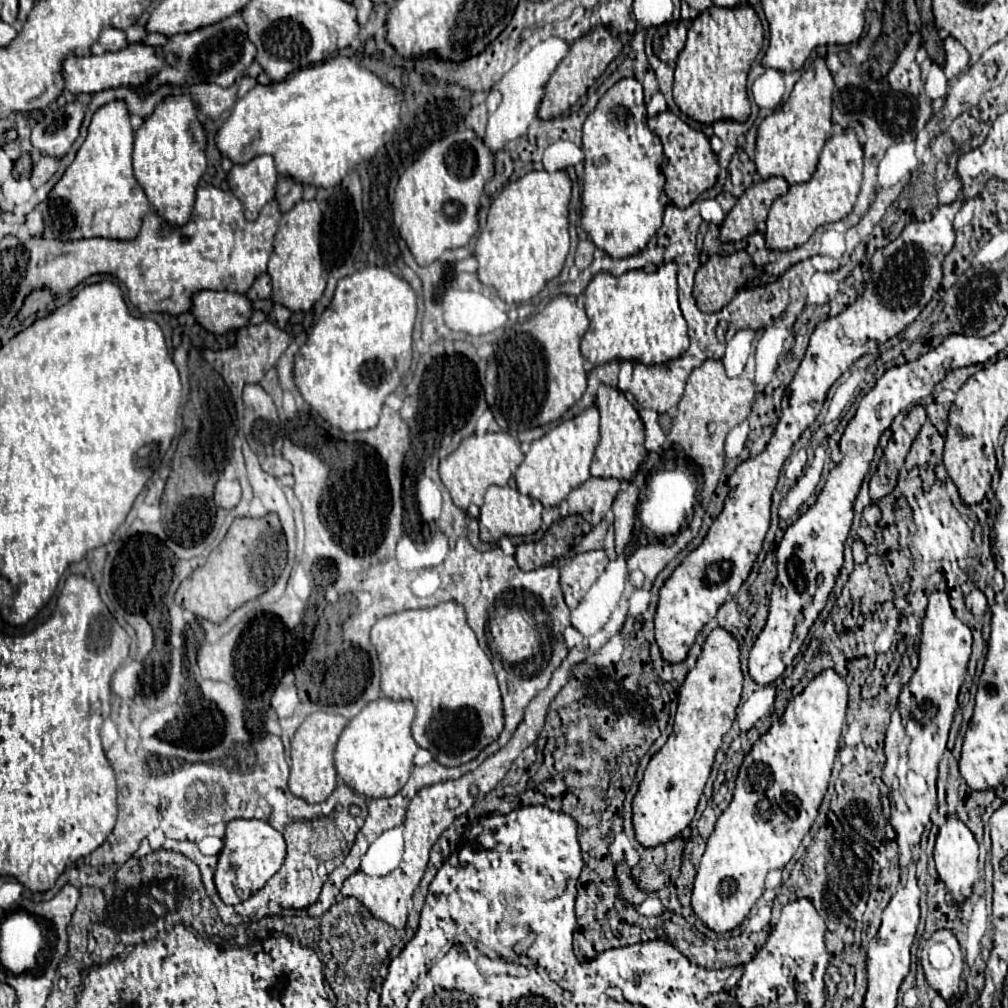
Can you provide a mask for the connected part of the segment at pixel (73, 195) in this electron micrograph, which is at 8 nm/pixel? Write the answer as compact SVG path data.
M114 101L98 109L92 117L88 137L76 153L74 163L66 169L62 179L54 185L48 199L40 203L28 217L26 227L30 235L44 239L122 239L130 241L138 235L150 203L132 173L132 141L130 115L122 101Z

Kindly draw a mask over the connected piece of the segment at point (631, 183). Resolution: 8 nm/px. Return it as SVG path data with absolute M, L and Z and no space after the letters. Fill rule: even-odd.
M622 79L610 87L598 101L596 109L588 115L582 135L584 151L584 191L582 191L582 229L590 235L594 245L614 259L624 259L626 255L638 255L648 243L648 239L662 225L664 205L660 203L664 191L662 175L662 145L652 135L646 125L646 105L642 95L642 85L636 79Z

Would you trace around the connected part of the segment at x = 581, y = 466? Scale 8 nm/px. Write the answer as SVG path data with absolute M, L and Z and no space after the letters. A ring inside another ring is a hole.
M590 407L582 411L578 417L562 421L554 429L550 429L542 439L530 445L526 459L516 469L516 485L522 495L538 499L546 509L560 505L568 493L580 487L584 481L590 479L590 463L594 459L600 433L598 433L598 409Z

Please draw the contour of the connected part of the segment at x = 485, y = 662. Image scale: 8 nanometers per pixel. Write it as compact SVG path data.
M440 603L432 609L418 609L418 611L402 611L402 613L396 613L396 615L390 615L390 617L384 617L380 619L374 627L372 627L372 645L376 647L378 651L378 659L380 659L380 667L382 667L382 693L384 697L388 699L410 699L416 707L416 719L412 723L412 737L414 741L422 747L422 749L428 749L432 753L434 759L438 759L438 763L442 763L444 767L458 767L458 765L464 765L472 759L478 757L478 753L488 747L490 743L494 743L498 739L498 735L502 733L504 729L504 717L502 717L502 699L500 699L500 689L498 689L498 681L496 681L496 675L494 675L494 669L492 669L492 663L488 659L488 655L480 649L478 641L476 641L476 635L474 631L468 627L466 623L466 615L464 615L464 609L458 605L458 603Z

